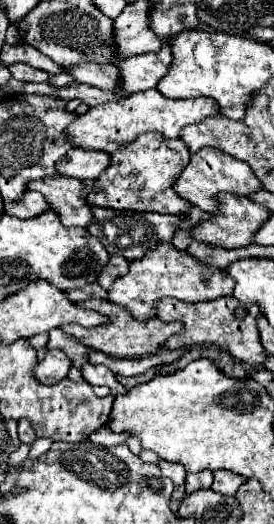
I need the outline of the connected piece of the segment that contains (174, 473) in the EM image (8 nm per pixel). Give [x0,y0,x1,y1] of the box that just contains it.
[160,461,186,499]

